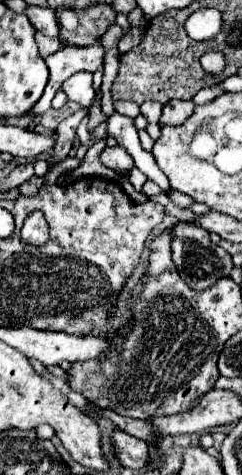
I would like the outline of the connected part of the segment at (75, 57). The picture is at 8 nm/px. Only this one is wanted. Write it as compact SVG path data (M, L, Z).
M97 37L93 45L87 47L61 47L57 53L45 57L45 63L49 67L49 83L45 87L43 99L35 105L35 111L31 111L31 115L45 113L51 107L55 93L67 77L71 77L77 71L97 71L103 65L101 39Z

